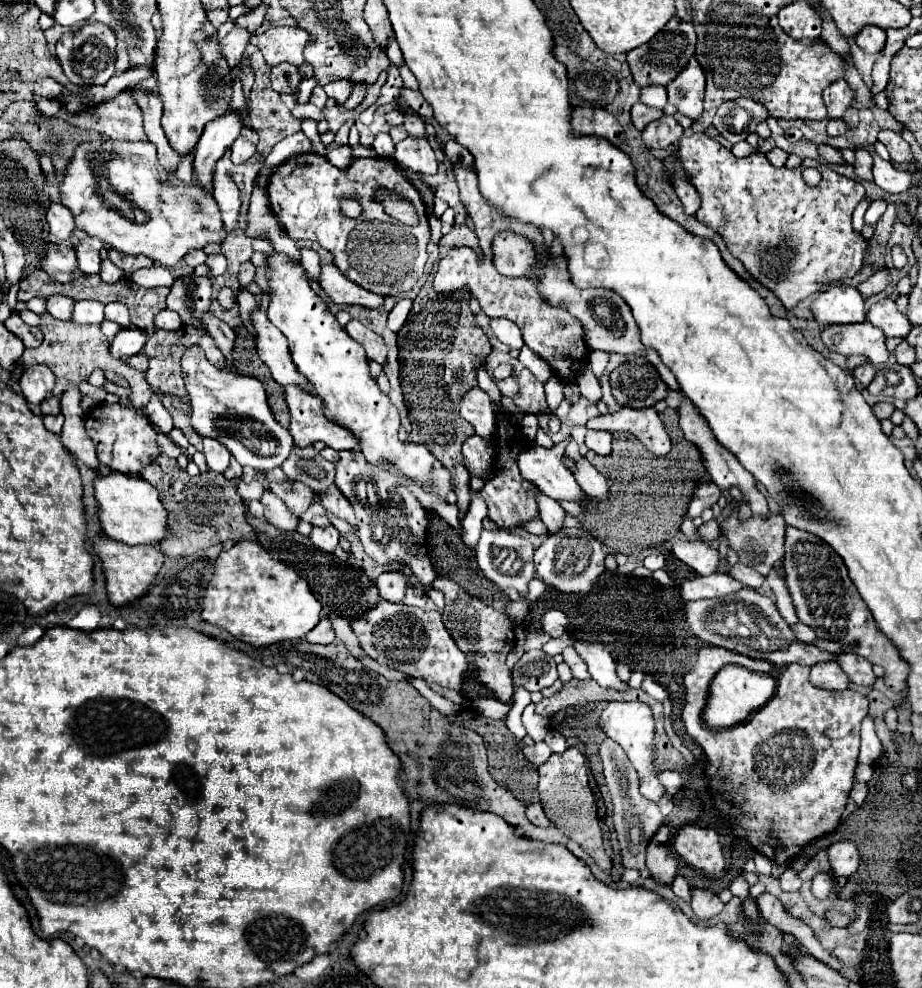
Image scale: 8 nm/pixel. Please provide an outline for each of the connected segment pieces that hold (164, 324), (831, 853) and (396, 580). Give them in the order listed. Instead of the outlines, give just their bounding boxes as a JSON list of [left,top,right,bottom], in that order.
[[154,310,182,330],[828,840,860,876],[376,570,408,602]]

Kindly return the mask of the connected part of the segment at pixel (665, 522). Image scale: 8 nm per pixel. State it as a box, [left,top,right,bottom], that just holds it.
[582,408,706,554]

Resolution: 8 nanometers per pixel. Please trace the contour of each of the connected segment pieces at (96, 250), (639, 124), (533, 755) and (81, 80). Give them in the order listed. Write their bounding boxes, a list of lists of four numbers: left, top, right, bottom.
[[76,238,102,274],[632,102,662,130],[522,744,552,768],[56,24,116,88]]

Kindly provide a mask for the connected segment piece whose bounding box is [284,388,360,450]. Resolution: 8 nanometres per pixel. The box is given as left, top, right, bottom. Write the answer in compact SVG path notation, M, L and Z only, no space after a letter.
M284 388L290 408L290 434L294 438L294 450L306 448L314 442L324 442L334 450L350 450L358 446L358 438L350 428L332 422L324 414L324 402L318 396L302 392L300 388Z

